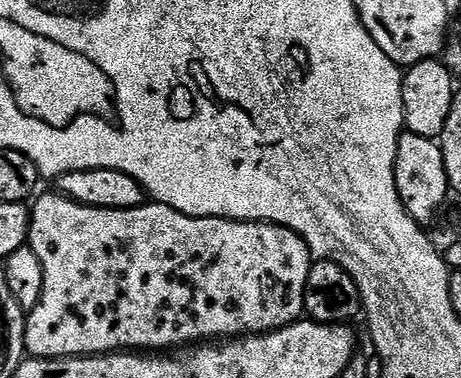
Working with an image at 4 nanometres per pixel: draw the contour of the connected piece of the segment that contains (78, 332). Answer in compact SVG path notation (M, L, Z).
M59 193L43 195L31 204L27 242L27 246L32 247L34 253L38 253L38 261L42 261L44 273L42 297L35 309L27 312L24 324L24 349L31 358L74 358L111 355L113 352L168 353L173 350L171 347L180 349L201 341L228 341L233 337L263 335L277 331L280 327L288 327L305 314L306 281L310 277L314 260L306 241L302 241L302 237L298 237L298 233L290 229L276 223L243 223L240 219L195 219L192 215L178 213L155 201L145 202L143 207L134 209L98 209L75 203Z

